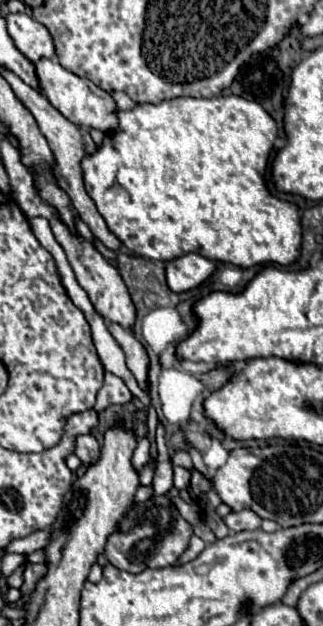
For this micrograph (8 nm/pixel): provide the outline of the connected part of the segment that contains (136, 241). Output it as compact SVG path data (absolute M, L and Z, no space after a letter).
M227 95L227 97L209 97L209 99L193 99L193 97L177 97L171 101L161 101L159 105L151 103L141 103L135 105L131 111L117 111L119 125L109 133L111 145L115 153L105 153L105 147L97 147L95 153L85 155L81 161L83 169L83 179L85 179L85 189L87 195L95 201L97 211L105 219L109 231L133 253L151 261L171 261L177 259L185 253L197 253L209 261L219 261L219 263L231 263L237 267L251 267L251 265L261 265L261 263L279 263L279 265L289 265L299 257L299 247L301 247L301 223L297 215L297 207L273 197L265 189L265 169L267 169L267 159L269 151L273 149L273 141L277 137L277 125L271 119L271 115L255 101L247 101L237 95Z

